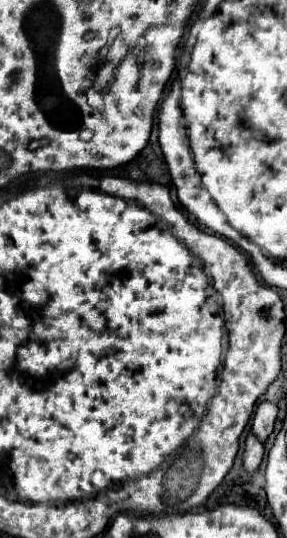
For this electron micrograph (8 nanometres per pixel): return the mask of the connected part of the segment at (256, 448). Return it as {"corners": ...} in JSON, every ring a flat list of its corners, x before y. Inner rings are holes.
{"corners":[[249,434,247,444,245,444,245,454,243,454,243,468,245,468,245,472,255,472,259,468,261,460,263,460,263,454,265,454,263,444,253,434]]}

